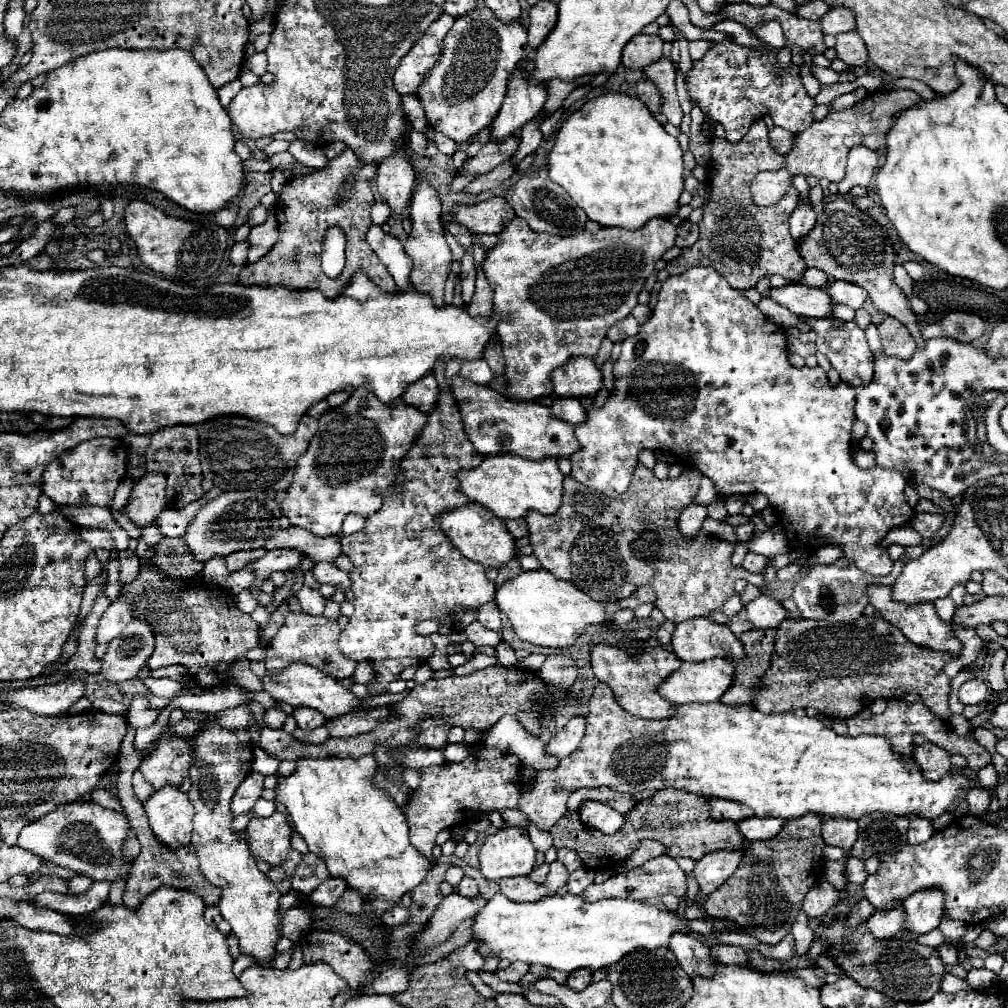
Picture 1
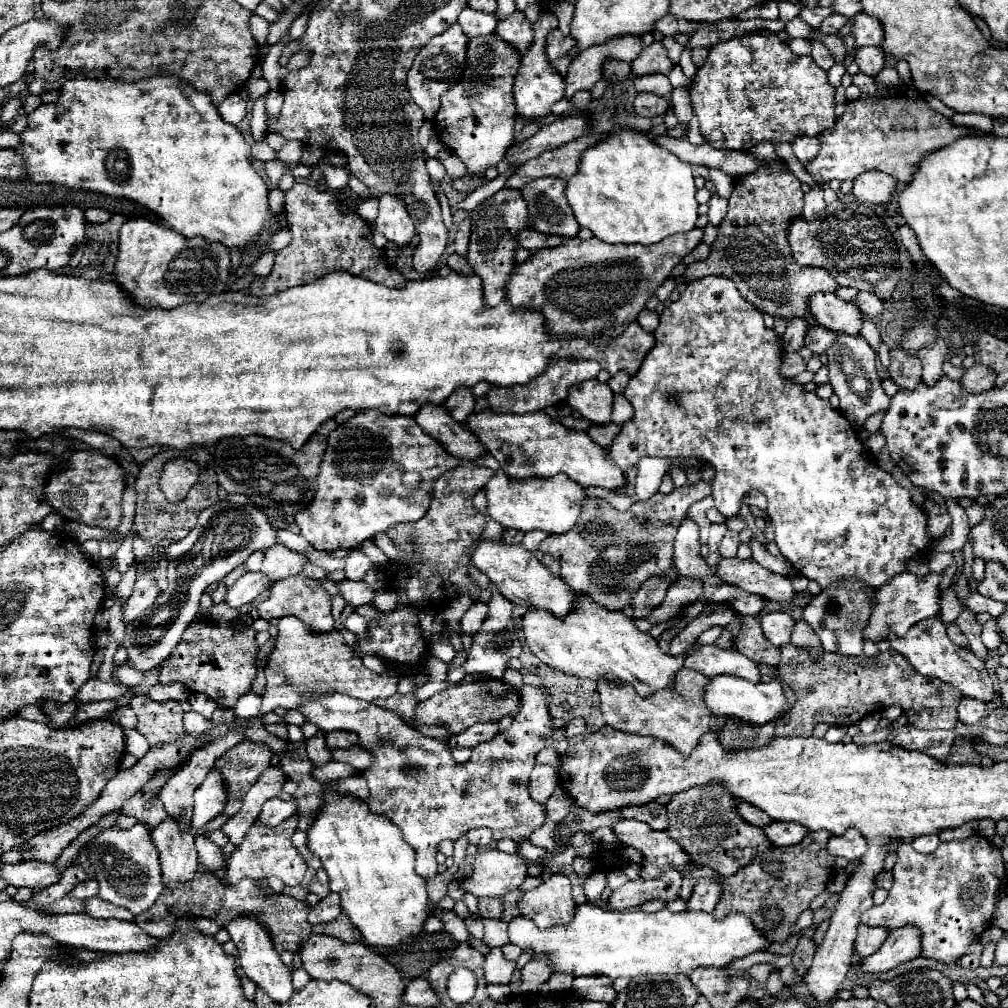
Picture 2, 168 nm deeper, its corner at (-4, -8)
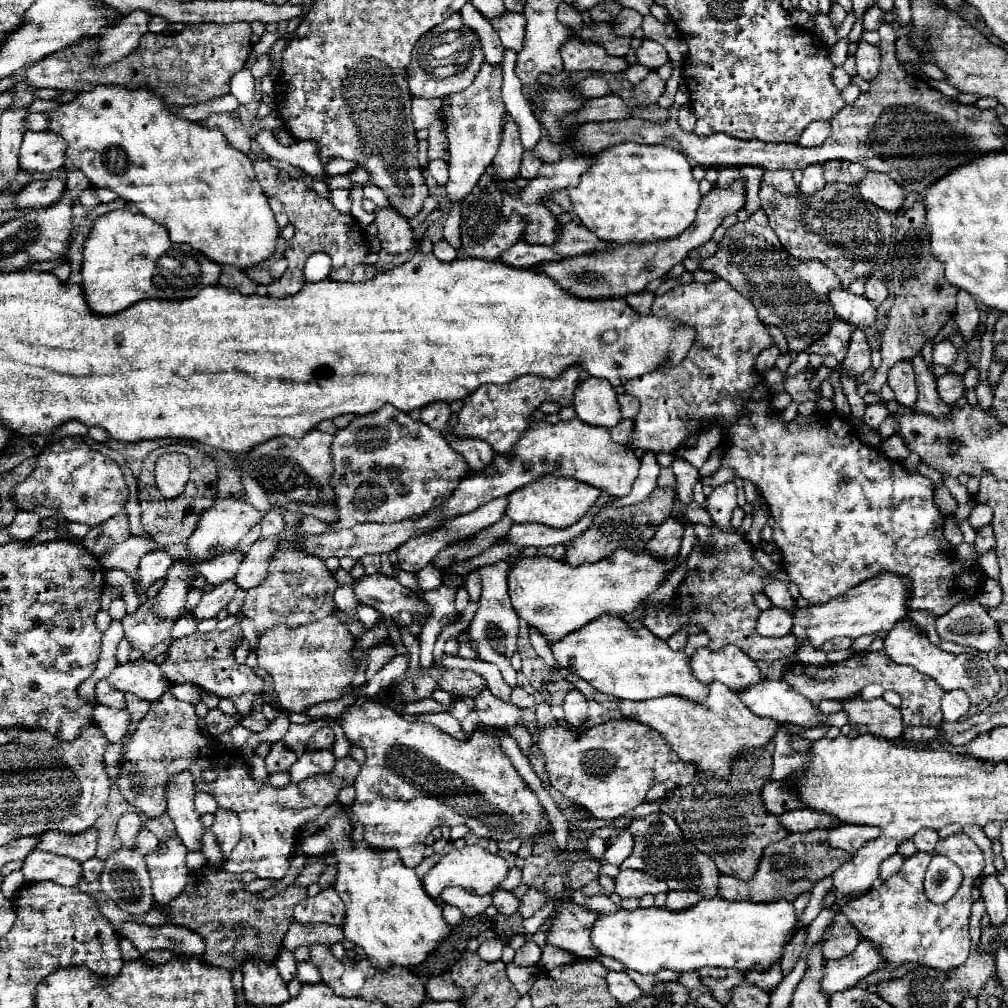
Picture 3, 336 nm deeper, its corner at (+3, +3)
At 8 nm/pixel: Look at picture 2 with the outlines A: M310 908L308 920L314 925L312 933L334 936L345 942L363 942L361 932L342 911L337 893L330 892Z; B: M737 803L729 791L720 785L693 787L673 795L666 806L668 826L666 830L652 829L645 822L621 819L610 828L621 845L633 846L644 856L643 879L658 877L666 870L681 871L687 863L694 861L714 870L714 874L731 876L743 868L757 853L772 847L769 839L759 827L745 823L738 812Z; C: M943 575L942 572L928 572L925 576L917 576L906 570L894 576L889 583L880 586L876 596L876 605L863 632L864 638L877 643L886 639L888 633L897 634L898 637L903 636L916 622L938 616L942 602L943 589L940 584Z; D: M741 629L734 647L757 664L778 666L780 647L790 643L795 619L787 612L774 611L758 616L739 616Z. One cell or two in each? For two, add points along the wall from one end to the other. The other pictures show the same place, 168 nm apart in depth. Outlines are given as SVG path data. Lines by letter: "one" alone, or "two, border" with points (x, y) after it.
A: two, border (342, 911), (335, 919), (314, 925)
B: two, border (663, 831), (678, 844), (691, 859)
C: one
D: two, border (760, 615), (759, 625), (762, 635), (770, 643), (779, 647)

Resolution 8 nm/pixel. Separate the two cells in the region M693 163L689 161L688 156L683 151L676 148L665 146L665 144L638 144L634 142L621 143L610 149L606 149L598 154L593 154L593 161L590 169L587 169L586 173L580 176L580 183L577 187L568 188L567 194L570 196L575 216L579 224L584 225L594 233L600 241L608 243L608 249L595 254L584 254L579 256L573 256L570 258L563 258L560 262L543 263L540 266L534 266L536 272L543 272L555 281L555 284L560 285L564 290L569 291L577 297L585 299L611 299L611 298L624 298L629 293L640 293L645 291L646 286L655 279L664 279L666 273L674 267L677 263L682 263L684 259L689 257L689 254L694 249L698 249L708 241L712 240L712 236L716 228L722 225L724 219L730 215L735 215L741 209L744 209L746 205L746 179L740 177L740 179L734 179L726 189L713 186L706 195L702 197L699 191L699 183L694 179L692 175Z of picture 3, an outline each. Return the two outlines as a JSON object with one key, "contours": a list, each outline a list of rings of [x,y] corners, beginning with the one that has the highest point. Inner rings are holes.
{"contours":[[[[621,143],[598,154],[593,154],[590,169],[580,176],[577,187],[568,188],[575,216],[579,224],[608,244],[657,244],[658,241],[674,240],[686,232],[697,218],[702,194],[699,183],[692,175],[693,163],[683,151],[665,144]]],[[[740,177],[726,189],[713,186],[702,197],[694,224],[674,240],[658,241],[657,244],[608,244],[608,249],[602,252],[563,258],[560,262],[543,263],[533,268],[536,272],[546,273],[564,290],[585,299],[624,298],[629,293],[640,293],[651,281],[664,279],[666,273],[677,263],[682,263],[694,249],[712,240],[716,228],[726,217],[744,209],[746,200],[746,179]]]]}

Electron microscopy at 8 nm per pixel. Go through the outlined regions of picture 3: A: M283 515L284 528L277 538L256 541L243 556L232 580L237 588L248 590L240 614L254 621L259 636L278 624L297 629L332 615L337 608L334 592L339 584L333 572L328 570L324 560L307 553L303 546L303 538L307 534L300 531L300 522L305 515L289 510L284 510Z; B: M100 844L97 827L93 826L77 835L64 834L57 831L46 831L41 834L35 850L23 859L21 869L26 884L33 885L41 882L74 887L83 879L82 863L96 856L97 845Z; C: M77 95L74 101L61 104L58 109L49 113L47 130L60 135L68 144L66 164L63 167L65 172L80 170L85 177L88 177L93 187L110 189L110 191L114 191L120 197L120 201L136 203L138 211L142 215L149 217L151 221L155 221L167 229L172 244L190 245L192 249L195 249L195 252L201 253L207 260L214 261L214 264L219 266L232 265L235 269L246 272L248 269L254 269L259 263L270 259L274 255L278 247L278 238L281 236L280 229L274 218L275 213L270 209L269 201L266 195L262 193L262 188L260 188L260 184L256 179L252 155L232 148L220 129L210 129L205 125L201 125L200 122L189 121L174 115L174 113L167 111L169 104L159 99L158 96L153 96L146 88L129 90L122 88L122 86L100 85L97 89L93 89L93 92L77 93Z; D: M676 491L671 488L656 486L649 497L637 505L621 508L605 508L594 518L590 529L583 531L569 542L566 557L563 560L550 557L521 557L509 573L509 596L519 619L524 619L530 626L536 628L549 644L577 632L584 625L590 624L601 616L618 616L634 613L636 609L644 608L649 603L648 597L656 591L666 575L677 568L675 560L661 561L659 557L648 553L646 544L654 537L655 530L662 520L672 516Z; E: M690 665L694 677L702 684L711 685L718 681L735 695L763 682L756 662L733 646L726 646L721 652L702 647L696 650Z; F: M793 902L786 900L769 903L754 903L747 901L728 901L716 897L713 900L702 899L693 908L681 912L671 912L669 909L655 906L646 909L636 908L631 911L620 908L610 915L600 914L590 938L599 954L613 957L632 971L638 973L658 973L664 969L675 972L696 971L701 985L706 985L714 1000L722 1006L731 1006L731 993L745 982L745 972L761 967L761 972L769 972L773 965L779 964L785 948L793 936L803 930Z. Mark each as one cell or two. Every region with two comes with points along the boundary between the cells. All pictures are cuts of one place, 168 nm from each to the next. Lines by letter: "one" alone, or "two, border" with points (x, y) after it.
A: two, border (277, 538), (276, 550), (267, 564), (264, 578), (248, 590)
B: two, border (35, 850), (39, 849), (70, 856), (81, 863)
C: one
D: two, border (644, 550), (634, 551), (618, 547), (600, 560), (576, 565), (569, 564), (564, 559)
E: one
F: two, border (697, 972), (703, 967), (735, 967), (744, 972)

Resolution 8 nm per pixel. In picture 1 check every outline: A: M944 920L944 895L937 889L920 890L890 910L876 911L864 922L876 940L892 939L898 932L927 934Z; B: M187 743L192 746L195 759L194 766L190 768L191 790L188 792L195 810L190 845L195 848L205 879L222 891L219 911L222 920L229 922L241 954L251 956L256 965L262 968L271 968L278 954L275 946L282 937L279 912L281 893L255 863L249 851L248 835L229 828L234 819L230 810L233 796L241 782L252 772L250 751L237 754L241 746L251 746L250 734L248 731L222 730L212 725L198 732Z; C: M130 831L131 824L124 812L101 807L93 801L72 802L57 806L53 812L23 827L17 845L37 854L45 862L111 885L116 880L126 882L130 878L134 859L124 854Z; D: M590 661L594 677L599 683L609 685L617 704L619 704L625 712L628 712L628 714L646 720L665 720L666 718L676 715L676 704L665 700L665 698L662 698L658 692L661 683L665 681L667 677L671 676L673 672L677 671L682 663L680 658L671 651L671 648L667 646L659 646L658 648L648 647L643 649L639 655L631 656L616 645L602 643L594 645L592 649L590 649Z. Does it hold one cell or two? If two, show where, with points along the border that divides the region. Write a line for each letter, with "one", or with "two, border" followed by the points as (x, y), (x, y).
A: two, border (898, 906), (904, 913), (902, 921), (904, 930)
B: one
C: one
D: one

